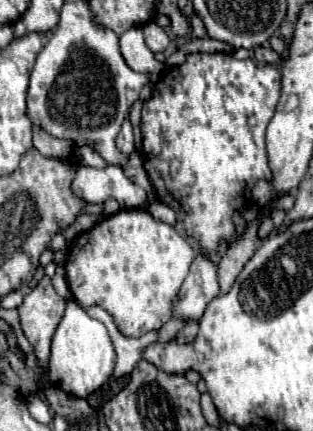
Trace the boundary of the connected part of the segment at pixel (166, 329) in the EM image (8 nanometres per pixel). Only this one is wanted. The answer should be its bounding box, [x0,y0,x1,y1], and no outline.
[156,319,184,343]

